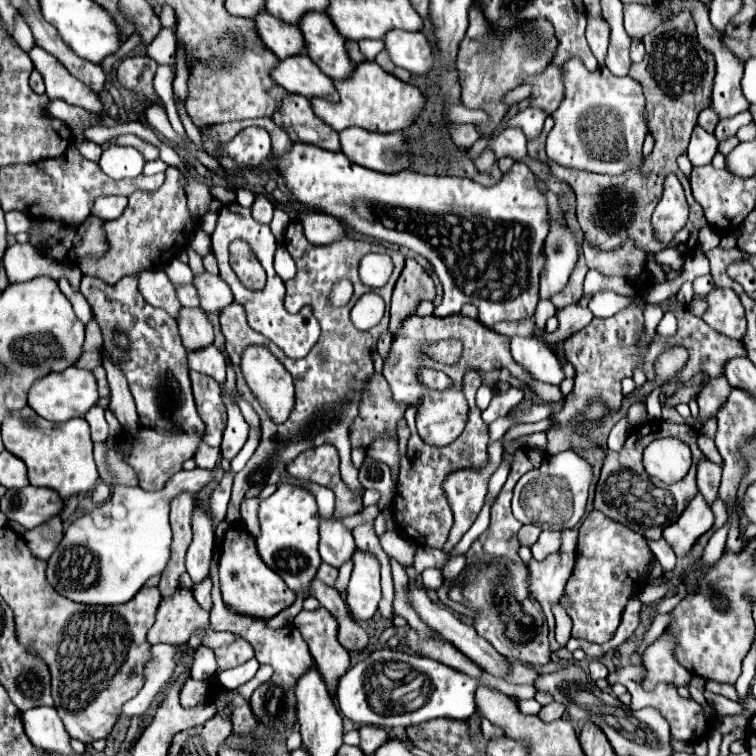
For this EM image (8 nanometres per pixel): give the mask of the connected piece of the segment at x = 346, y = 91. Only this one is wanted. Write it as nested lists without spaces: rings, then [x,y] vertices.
[[[366,60],[354,64],[350,76],[346,76],[344,80],[334,80],[334,84],[340,94],[338,104],[328,102],[324,98],[312,98],[310,104],[316,116],[328,126],[332,126],[336,132],[350,126],[358,126],[370,132],[396,132],[410,126],[416,114],[424,108],[424,96],[416,86],[406,84],[396,76],[384,72],[376,62]]]

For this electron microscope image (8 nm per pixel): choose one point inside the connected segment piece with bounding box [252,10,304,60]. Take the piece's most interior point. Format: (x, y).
(284, 39)

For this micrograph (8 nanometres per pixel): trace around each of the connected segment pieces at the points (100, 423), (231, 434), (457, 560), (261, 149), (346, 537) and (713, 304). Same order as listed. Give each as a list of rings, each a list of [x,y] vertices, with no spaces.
[[[93,406],[84,418],[90,424],[90,432],[92,432],[92,440],[94,442],[104,442],[104,440],[107,440],[109,426],[105,418],[104,408]]]
[[[222,384],[222,398],[227,409],[226,430],[222,438],[222,456],[232,460],[248,440],[248,424],[244,422],[240,409],[226,394],[224,384]]]
[[[465,555],[453,556],[442,570],[442,575],[444,576],[444,580],[448,582],[448,580],[452,580],[458,576],[460,571],[465,568],[466,565],[466,557]]]
[[[244,128],[236,134],[232,142],[224,146],[224,154],[232,156],[236,162],[260,170],[260,164],[270,156],[270,134],[264,128]]]
[[[320,518],[320,556],[322,562],[340,568],[356,550],[352,530],[340,518]]]
[[[712,288],[706,296],[696,296],[708,304],[702,320],[712,326],[716,332],[740,340],[746,332],[746,318],[744,306],[740,298],[730,288]]]

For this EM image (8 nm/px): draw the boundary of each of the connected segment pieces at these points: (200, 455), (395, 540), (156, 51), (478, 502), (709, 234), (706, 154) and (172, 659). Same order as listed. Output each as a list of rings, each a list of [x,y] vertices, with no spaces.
[[[204,442],[200,444],[200,448],[194,454],[196,466],[200,466],[200,468],[214,468],[218,458],[220,458],[220,448],[212,448],[212,446],[204,444]]]
[[[398,530],[387,531],[384,536],[379,536],[379,542],[382,542],[382,548],[388,556],[396,558],[402,566],[410,568],[414,566],[414,552],[416,552],[416,546],[410,538],[406,536],[400,536]]]
[[[162,28],[160,34],[152,40],[150,46],[146,46],[146,54],[156,60],[158,64],[176,64],[176,36],[172,28]]]
[[[498,440],[498,442],[494,442],[494,444],[490,446],[490,450],[488,450],[488,464],[486,464],[486,466],[482,466],[482,468],[478,468],[478,470],[460,468],[460,470],[456,470],[456,472],[452,472],[452,474],[446,476],[442,488],[444,488],[444,494],[446,494],[446,498],[448,498],[450,508],[452,508],[452,512],[454,512],[454,526],[452,526],[452,530],[450,530],[448,542],[444,544],[444,552],[450,552],[450,550],[460,542],[460,538],[470,530],[470,526],[474,524],[476,516],[480,514],[480,510],[482,510],[482,506],[484,506],[484,500],[486,500],[486,494],[488,494],[488,480],[490,480],[490,476],[498,470],[498,466],[500,466],[500,462],[502,462],[502,452],[504,452],[504,448],[502,448],[502,442]]]
[[[704,226],[700,228],[700,234],[698,234],[698,248],[702,252],[708,252],[712,248],[716,248],[720,244],[720,234],[714,232],[710,226]]]
[[[696,126],[692,132],[692,138],[690,138],[690,144],[688,144],[688,158],[690,158],[692,166],[710,164],[716,152],[718,152],[718,140],[714,138],[714,134]]]
[[[154,644],[152,658],[146,662],[146,668],[144,668],[144,686],[132,700],[128,700],[122,706],[118,720],[144,716],[144,712],[150,710],[156,696],[170,684],[172,676],[176,674],[178,658],[182,656],[184,652],[176,650],[172,644]]]

